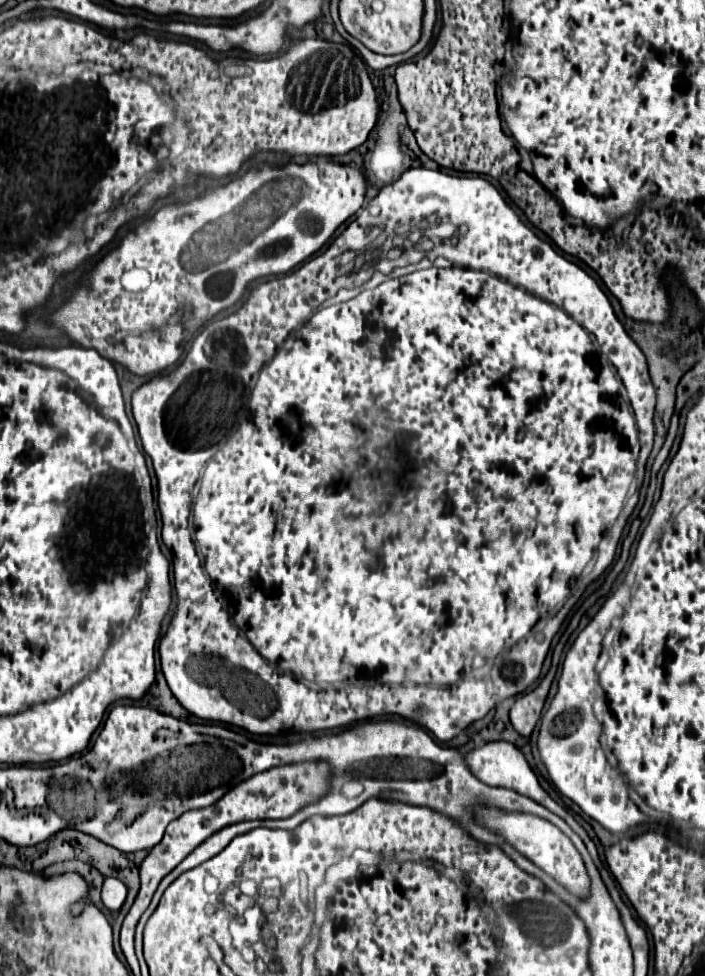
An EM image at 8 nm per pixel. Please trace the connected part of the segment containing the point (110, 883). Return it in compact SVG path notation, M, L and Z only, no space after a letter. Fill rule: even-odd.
M106 878L102 884L102 902L110 912L118 912L126 900L126 886L118 878Z

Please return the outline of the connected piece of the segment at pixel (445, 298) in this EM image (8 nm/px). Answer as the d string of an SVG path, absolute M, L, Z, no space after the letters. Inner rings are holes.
M410 168L410 170L406 170L406 172L404 172L404 174L402 174L402 176L400 176L400 178L398 178L398 180L396 180L396 182L392 182L392 184L388 184L388 186L384 186L384 188L382 188L382 190L380 190L380 192L378 192L378 196L376 196L376 198L372 198L372 200L370 200L370 201L368 201L368 202L365 202L365 203L364 203L364 205L363 205L363 207L362 207L362 208L361 208L361 209L360 209L360 210L359 210L359 212L358 212L358 216L357 216L357 218L356 218L356 219L355 219L355 220L354 220L354 221L353 221L353 222L352 222L352 223L351 223L351 224L350 224L350 225L349 225L349 226L348 226L348 230L344 230L344 231L343 231L343 232L342 232L342 233L341 233L341 234L346 234L346 232L352 232L352 234L354 234L354 232L362 232L362 234L364 234L364 232L368 232L368 230L366 230L366 226L372 226L372 234L380 234L380 232L382 232L382 230L384 230L384 228L386 228L386 230L392 230L392 228L394 228L394 226L398 226L398 228L396 228L396 230L398 230L398 246L400 246L400 244L404 244L404 246L408 246L408 248L416 248L416 252L426 252L426 254L424 254L424 256L422 256L422 258L420 258L420 260L418 260L418 262L412 262L412 260L410 260L410 264L406 264L406 266L396 266L396 268L395 268L395 269L394 269L394 270L393 270L393 271L392 271L392 272L390 272L390 274L382 274L382 272L380 272L380 271L376 271L376 272L374 272L374 274L364 274L364 272L360 272L360 274L358 274L358 270L350 270L350 266L348 266L348 268L346 268L346 258L340 258L340 256L338 256L338 254L342 254L342 252L344 252L344 246L342 246L342 248L338 248L338 242L336 242L336 244L332 244L332 246L336 246L336 248L328 248L328 252L324 252L324 254L320 254L320 256L316 256L316 258L312 258L312 260L308 260L308 262L306 262L306 264L302 264L302 266L300 266L300 268L296 268L296 270L294 270L294 272L288 272L288 274L284 274L284 276L278 276L278 278L274 278L274 280L268 280L268 282L262 282L262 284L258 284L258 286L254 286L254 288L252 288L252 292L250 292L250 296L248 296L248 300L246 300L246 302L244 302L244 304L242 304L242 306L240 306L240 308L238 308L238 310L236 310L236 312L232 312L232 314L228 314L228 316L224 316L224 318L220 318L220 320L212 320L212 322L208 322L208 328L204 328L204 330L202 330L202 334L200 334L200 336L198 336L198 338L196 338L196 340L194 340L194 344L192 344L192 348L190 348L190 352L188 352L188 354L186 354L186 358L184 358L184 362L182 362L182 364L180 364L180 366L176 366L176 368L174 368L174 370L172 370L172 372L168 372L168 374L160 374L160 376L154 376L154 378L152 378L152 380L148 380L148 382L144 382L144 384L142 384L142 386L138 386L138 388L136 388L136 390L134 390L134 394L132 394L132 414L134 414L134 420L136 420L136 426L138 426L138 434L140 434L140 440L141 440L141 442L142 442L142 447L143 447L143 451L144 451L144 452L145 452L145 454L147 454L147 455L148 455L148 456L150 456L150 458L152 458L152 466L154 466L154 472L156 472L156 478L158 478L158 508L160 508L160 516L162 516L162 540L164 540L164 544L166 544L166 546L168 546L168 548L170 548L170 552L172 552L172 566L174 566L174 590L176 590L176 598L178 598L178 602L176 602L176 612L174 612L174 616L172 616L172 620L170 620L170 624L168 624L168 630L166 630L166 634L164 634L164 638L162 638L162 640L160 640L160 646L158 646L158 652L160 652L160 662L162 662L162 672L164 672L164 676L166 676L166 682L168 682L168 686L170 686L170 690L172 690L172 694L174 694L174 696L176 696L176 698L178 698L178 702L180 702L180 704L182 704L182 706L184 706L184 708L186 708L186 710L188 710L188 712L190 712L190 714L194 714L194 716L198 716L198 718L202 718L202 720L212 720L212 722L224 722L224 724L234 724L234 726L240 726L240 728L244 728L244 730L250 730L250 732L252 732L252 734L276 734L276 732L280 732L280 730L296 730L296 732L316 732L316 730L326 730L326 728L338 728L338 726L344 726L344 724L350 724L350 722L356 722L356 720L366 720L366 718L372 718L372 716L382 716L382 714L398 714L398 716L402 716L402 718L408 718L408 720L412 720L412 722L414 722L414 724L418 724L418 726L422 726L422 728L428 728L428 730L430 730L430 732L432 732L432 734L434 734L434 736L436 736L436 738L438 738L438 740L442 740L442 742L446 742L446 740L452 740L452 738L454 738L454 736L458 736L458 734L460 734L460 732L462 732L462 730L464 730L464 728L466 728L466 726L468 726L468 724L472 724L472 722L474 722L474 720L480 720L480 718L484 718L484 716L486 716L486 714L488 714L488 710L492 710L492 708L494 708L494 706L496 706L496 704L498 704L498 702L502 702L502 700L504 700L504 698L508 698L508 696L514 696L514 694L520 694L520 692L524 692L524 690L526 690L526 688L528 688L528 686L530 686L530 684L532 684L532 682L534 682L534 680L536 680L536 678L538 678L538 676L540 676L540 668L542 668L542 662L544 662L544 658L546 658L546 654L548 654L548 648L550 648L550 642L552 642L552 638L554 638L554 634L556 634L556 632L558 632L558 628L560 628L560 624L562 624L562 620L564 620L564 619L565 619L565 618L566 618L566 614L568 614L568 612L570 612L570 611L571 611L571 609L572 609L572 608L573 608L573 607L574 607L574 605L575 605L575 604L576 604L576 603L577 603L577 601L578 601L578 598L581 598L581 597L582 597L582 595L583 595L583 594L584 594L584 592L585 592L585 591L586 591L586 589L587 589L587 584L588 584L588 582L592 582L592 580L596 580L596 579L597 579L597 578L599 578L599 577L600 577L600 576L601 576L601 575L602 575L602 574L603 574L603 573L604 573L604 572L605 572L605 571L606 571L606 570L607 570L607 569L608 569L608 568L609 568L609 567L610 567L610 566L611 566L611 565L612 565L612 563L613 563L613 561L614 561L614 557L615 557L615 553L616 553L616 548L617 548L617 545L618 545L618 543L619 543L619 540L620 540L620 538L621 538L621 535L622 535L622 531L623 531L623 529L624 529L624 526L625 526L625 525L626 525L626 523L627 523L627 520L628 520L628 518L629 518L629 517L630 517L630 515L631 515L631 514L632 514L632 512L633 512L633 510L634 510L634 508L635 508L635 506L636 506L636 505L637 505L637 503L638 503L638 499L639 499L639 490L640 490L640 487L641 487L641 486L642 486L642 483L643 483L643 480L644 480L644 476L645 476L645 465L646 465L646 462L647 462L647 459L648 459L648 457L649 457L649 455L650 455L650 453L651 453L651 451L652 451L652 448L653 448L653 444L654 444L654 436L655 436L655 429L654 429L654 424L653 424L653 417L654 417L654 410L655 410L655 404L656 404L656 394L654 394L654 386L652 386L652 382L650 382L650 376L648 376L648 366L646 366L646 358L644 358L644 354L642 354L642 350L640 350L640 348L638 348L638 346L636 346L636 344L634 344L634 340L632 340L632 338L630 338L630 336L628 336L628 334L626 334L626 330L624 330L624 326L622 326L622 324L620 324L620 320L618 320L618 318L616 318L616 314L614 314L614 310L612 310L612 306L610 306L610 302L608 302L608 296L606 296L606 294L604 294L604 292L602 292L602 290L600 290L600 286L598 286L598 284L596 284L596 280L594 280L594 278L592 278L592 276L590 276L590 274L586 274L586 272L584 272L584 270L582 270L582 268L580 268L580 266L576 266L576 264L572 264L572 262L570 262L570 260L566 260L566 258L564 258L564 256L560 256L560 254L558 254L558 252L556 252L556 250L554 250L554 248L552 248L552 246L550 246L550 244L548 244L548 242L546 242L546 240L542 240L542 238L538 238L538 236L536 236L536 234L534 234L534 232L532 232L532 230L530 230L530 228L528 228L528 226L526 226L526 224L524 224L524 222L522 222L522 220L520 220L520 216L518 216L518 214L516 214L516 212L514 212L514 210L512 210L512 208L510 208L510 206L508 206L508 202L506 202L506 200L504 200L504 198L502 198L502 194L500 194L500 192L498 192L498 190L496 190L496 186L492 186L492 184L490 184L490 182L488 182L488 180L486 180L486 178L480 178L480 176L476 176L476 178L466 178L466 176L450 176L450 174L444 174L444 172L440 172L440 170L428 170L428 168ZM458 224L466 224L466 226L468 226L468 232L466 232L466 234L464 234L464 236L460 236L460 240L459 240L459 241L458 241L458 246L456 246L456 248L452 248L452 250L448 250L448 252L444 252L444 256L434 256L434 258L430 258L430 252L432 252L432 250L434 250L434 248L436 248L436 244L443 244L443 242L444 242L444 241L445 241L445 240L448 240L448 239L450 239L450 238L451 238L451 237L453 237L453 236L454 236L454 234L455 234L455 232L456 232L456 230L457 230L457 229L458 229L458 228L459 228L459 226L458 226ZM586 330L588 330L588 332L590 332L590 334L594 334L594 338L596 338L596 342L598 342L598 344L600 344L600 350L596 350L596 346L594 346L594 342L592 342L592 340L590 340L590 336L588 336L588 332L586 332ZM212 336L230 336L230 342L228 342L228 346L224 346L224 352L222 352L222 350L218 350L218 354L214 354L214 356L212 356L212 358L210 358L210 350L212 350ZM610 364L612 364L612 366L614 366L614 370L616 370L616 374L618 374L618 376L622 376L622 384L626 384L626 396L630 396L630 404L631 404L631 406L632 406L632 408L633 408L633 412L634 412L634 414L630 414L630 408L628 408L628 404L626 404L626 400L622 400L622 396L620 396L620 382L618 382L618 378L616 378L616 374L614 374L614 370L612 370L612 368L610 368ZM194 366L196 366L196 368L198 368L198 370L212 370L212 372L218 372L218 374L220 374L220 372L222 372L222 374L228 374L228 376L232 376L232 374L234 374L234 368L238 368L238 372L242 372L242 376L240 376L240 380L242 380L242 384L244 384L244 388L248 388L248 390L247 390L247 391L250 391L250 392L247 392L247 393L248 393L248 395L249 395L249 394L250 394L250 395L252 395L252 396L249 396L249 401L250 401L250 412L252 412L252 419L242 419L242 420L241 420L241 422L246 422L246 423L238 423L238 424L237 424L237 426L236 426L236 427L235 427L235 428L234 428L234 429L233 429L233 430L231 430L231 431L230 431L230 432L229 432L229 433L228 433L228 434L227 434L227 435L226 435L226 436L225 436L225 437L224 437L224 438L223 438L223 439L222 439L222 440L221 440L221 441L220 441L220 442L219 442L219 443L217 443L217 444L215 444L215 445L213 445L213 446L212 446L212 447L210 447L210 448L207 448L207 449L203 449L203 450L180 450L180 448L178 448L178 446L176 446L176 444L172 444L172 442L170 442L170 438L168 438L168 434L166 434L166 430L164 430L164 420L163 420L163 414L164 414L164 404L166 404L166 402L168 402L168 398L170 398L170 396L172 396L172 394L174 394L174 392L176 392L176 390L178 390L178 386L180 386L180 384L182 384L182 382L184 382L184 378L186 378L186 376L188 376L188 374L190 374L190 372L192 372L192 370L194 370ZM540 620L546 620L546 623L545 623L545 626L544 626L544 628L542 628L542 632L538 632L538 630L534 630L534 626L536 626L536 624L538 624L538 622L540 622ZM210 658L212 658L212 660L222 660L222 666L220 666L220 668L204 668L204 664L210 664L210 662L212 662L212 660L210 660ZM498 660L501 660L501 662L502 662L502 660L504 660L504 664L502 664L502 666L498 666L498 663L497 663L497 662L499 662L499 661L498 661Z

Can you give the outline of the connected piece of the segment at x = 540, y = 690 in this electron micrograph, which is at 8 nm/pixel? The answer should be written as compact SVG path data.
M548 672L532 692L518 696L514 706L510 708L510 722L520 736L532 734L532 730L540 718L540 712L542 712L542 706L544 706L552 680L554 680L554 674Z

